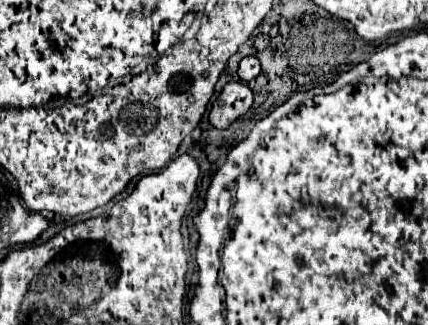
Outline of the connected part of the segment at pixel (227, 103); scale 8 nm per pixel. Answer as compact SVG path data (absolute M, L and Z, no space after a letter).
M228 82L222 94L214 100L208 114L214 128L228 128L232 122L242 118L254 102L254 94L244 82Z

